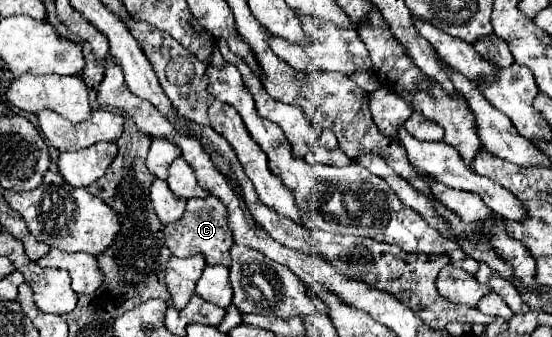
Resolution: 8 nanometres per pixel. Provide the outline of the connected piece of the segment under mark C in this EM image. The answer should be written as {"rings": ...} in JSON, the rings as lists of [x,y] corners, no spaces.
{"rings":[[[211,194],[205,198],[187,200],[183,218],[165,228],[165,240],[173,256],[183,258],[183,256],[193,256],[193,254],[203,254],[207,264],[231,266],[229,248],[233,246],[233,234],[231,234],[231,228],[227,226],[227,208],[219,198]]]}

